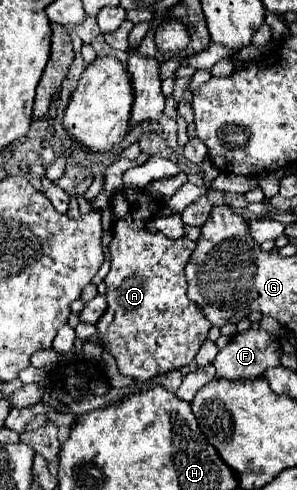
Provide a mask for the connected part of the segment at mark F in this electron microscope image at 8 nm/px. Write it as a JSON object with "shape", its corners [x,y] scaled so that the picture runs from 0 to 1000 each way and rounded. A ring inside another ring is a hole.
{"shape":[[[845,667],[825,680],[798,680],[731,720],[717,745],[737,769],[758,773],[832,773],[872,769],[892,753],[946,741],[946,700],[926,684]]]}

